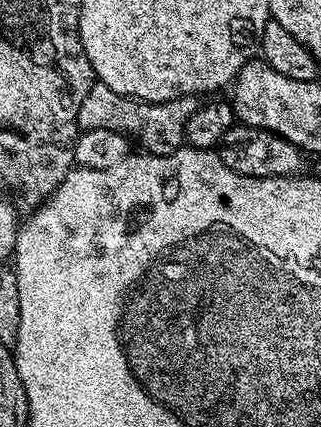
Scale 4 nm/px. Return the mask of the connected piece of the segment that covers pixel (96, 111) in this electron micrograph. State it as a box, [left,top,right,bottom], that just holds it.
[77,82,199,156]

